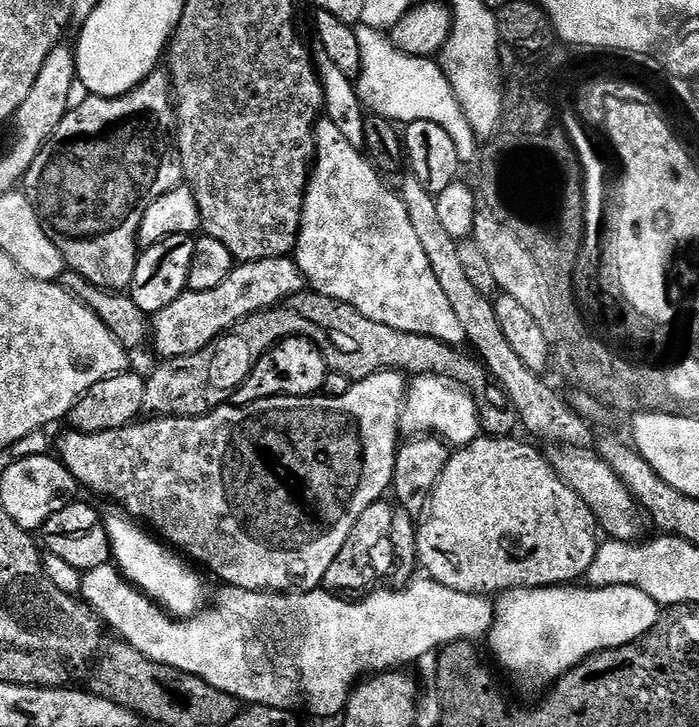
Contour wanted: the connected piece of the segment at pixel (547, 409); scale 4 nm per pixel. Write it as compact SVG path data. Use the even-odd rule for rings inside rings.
M408 174L398 187L398 195L406 206L406 214L410 216L410 226L418 234L418 242L422 242L422 250L426 250L426 258L434 270L434 278L442 285L442 290L454 310L458 322L462 322L462 330L466 330L466 341L472 344L471 351L488 369L491 379L504 389L508 403L516 411L517 421L528 432L537 436L535 439L549 440L552 446L580 446L590 428L589 421L573 410L567 399L563 400L543 379L543 375L529 370L514 354L514 350L506 342L495 312L495 303L483 296L466 278L466 270L458 259L458 243L446 234L446 229L438 219L438 206L433 193L430 193L416 181L416 177Z

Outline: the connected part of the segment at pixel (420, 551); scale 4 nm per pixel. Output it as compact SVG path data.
M481 435L480 439L470 442L465 448L457 448L449 455L446 466L434 486L432 496L428 500L428 507L419 513L416 524L416 558L421 569L425 568L427 579L437 580L442 586L450 586L450 590L458 590L462 594L474 594L475 596L495 597L497 594L513 592L515 588L550 588L553 586L568 586L576 580L587 575L590 562L594 562L594 554L598 547L598 525L594 514L558 478L558 474L553 470L549 459L535 448L537 445L523 444L517 438L501 438L498 436Z

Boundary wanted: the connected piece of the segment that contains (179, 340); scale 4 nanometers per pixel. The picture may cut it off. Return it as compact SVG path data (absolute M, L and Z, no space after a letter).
M288 256L237 263L230 278L226 278L222 286L214 286L214 290L201 292L186 290L177 300L170 302L170 306L155 313L150 320L150 347L160 355L161 361L189 356L202 350L202 346L206 346L217 336L223 336L244 317L255 312L264 312L282 300L297 296L305 288L304 275L295 259Z

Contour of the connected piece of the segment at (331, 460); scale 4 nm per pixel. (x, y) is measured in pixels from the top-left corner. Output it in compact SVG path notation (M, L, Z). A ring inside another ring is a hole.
M385 370L370 374L364 380L349 383L346 394L342 394L341 396L326 396L323 394L317 394L315 396L275 396L274 398L262 398L258 402L250 402L249 404L234 404L229 402L223 404L220 408L214 409L212 412L208 412L205 416L152 416L151 418L137 419L135 422L122 426L118 430L106 430L105 432L78 432L75 430L67 430L68 432L64 432L60 436L60 452L58 451L58 458L68 467L70 474L74 474L74 478L87 489L87 491L89 488L90 491L97 492L100 496L112 496L113 502L116 503L113 505L123 509L133 520L143 522L163 543L183 554L189 561L195 562L201 569L209 568L218 579L224 580L220 582L223 582L227 587L254 590L255 592L316 590L323 585L324 579L326 578L326 570L330 570L330 562L334 562L334 558L338 558L338 550L342 550L342 546L346 546L346 538L350 538L350 530L354 530L354 522L358 522L358 518L362 518L366 506L375 504L377 500L381 499L381 497L391 489L392 475L394 474L394 466L396 465L396 449L398 447L398 439L402 434L400 431L400 414L402 412L402 406L404 405L405 395L405 373Z

